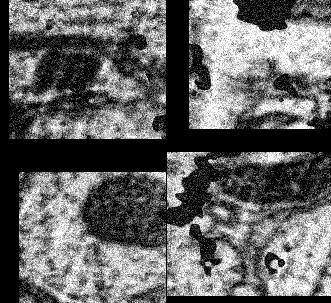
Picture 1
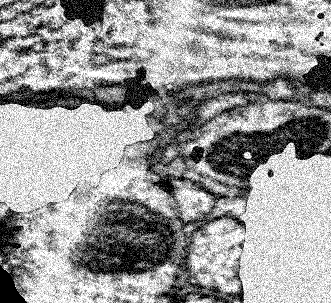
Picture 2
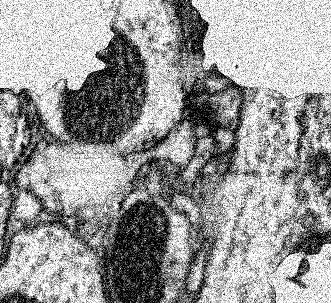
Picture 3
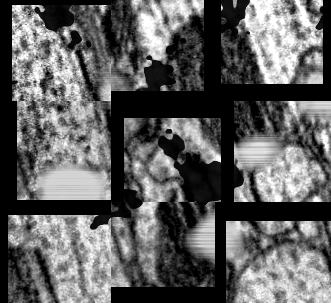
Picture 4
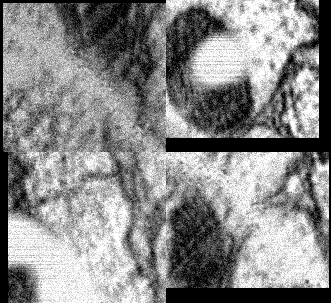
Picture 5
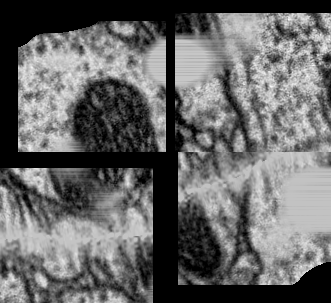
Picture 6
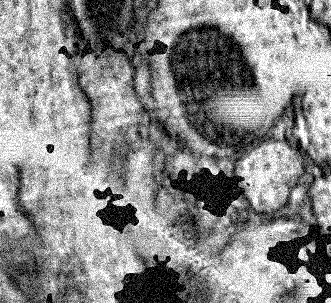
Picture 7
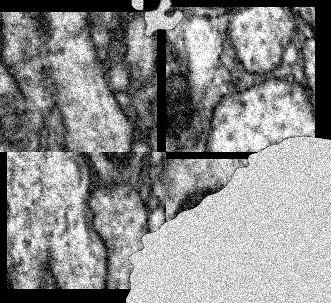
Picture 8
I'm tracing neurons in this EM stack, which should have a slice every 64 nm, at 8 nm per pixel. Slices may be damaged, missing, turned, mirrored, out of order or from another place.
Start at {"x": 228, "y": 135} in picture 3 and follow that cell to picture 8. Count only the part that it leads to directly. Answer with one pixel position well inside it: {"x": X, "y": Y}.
{"x": 101, "y": 38}

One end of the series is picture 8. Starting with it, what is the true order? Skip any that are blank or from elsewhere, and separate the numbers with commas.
8, 7, 6, 5, 4, 3, 2, 1

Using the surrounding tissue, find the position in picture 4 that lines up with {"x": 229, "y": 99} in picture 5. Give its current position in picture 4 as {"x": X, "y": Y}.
{"x": 262, "y": 118}

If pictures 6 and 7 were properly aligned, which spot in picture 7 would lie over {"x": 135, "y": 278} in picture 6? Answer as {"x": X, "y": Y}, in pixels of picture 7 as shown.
{"x": 209, "y": 244}

